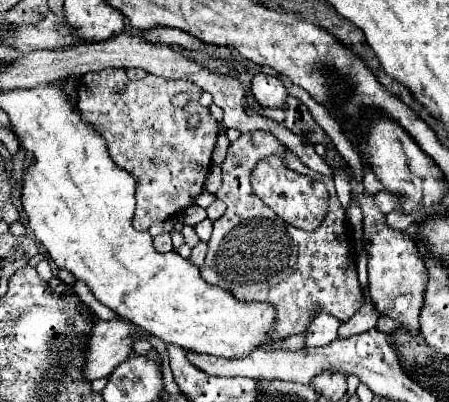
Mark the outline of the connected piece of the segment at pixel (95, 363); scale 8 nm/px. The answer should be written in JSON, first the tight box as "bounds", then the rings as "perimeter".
{"bounds":[83,318,141,380],"perimeter":[[[113,318],[105,322],[99,320],[89,340],[87,364],[83,372],[85,378],[97,380],[109,376],[113,368],[117,368],[117,364],[129,358],[129,354],[133,352],[133,342],[137,338],[141,338],[139,330],[123,318]]]}

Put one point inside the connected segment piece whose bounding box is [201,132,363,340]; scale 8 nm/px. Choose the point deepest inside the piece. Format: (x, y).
(257, 256)

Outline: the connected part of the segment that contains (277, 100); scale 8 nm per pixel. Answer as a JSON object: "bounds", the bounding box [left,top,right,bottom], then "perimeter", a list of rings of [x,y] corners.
{"bounds":[251,72,287,108],"perimeter":[[[261,72],[253,76],[251,92],[261,106],[269,106],[269,108],[283,108],[283,102],[287,98],[287,90],[277,78]]]}

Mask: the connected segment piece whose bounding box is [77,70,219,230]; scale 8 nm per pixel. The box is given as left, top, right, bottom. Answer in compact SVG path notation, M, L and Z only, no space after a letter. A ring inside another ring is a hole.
M101 70L85 74L77 94L77 106L81 108L83 118L103 134L113 162L131 172L137 180L137 210L133 216L135 230L149 230L155 222L163 222L193 204L195 196L203 192L211 152L219 134L209 108L199 104L203 90L197 84L189 80L165 80L153 74L131 82L125 70ZM119 82L127 84L123 94L113 90ZM175 92L189 92L191 102L185 108L175 108L171 104ZM189 114L201 116L199 128L189 128Z

